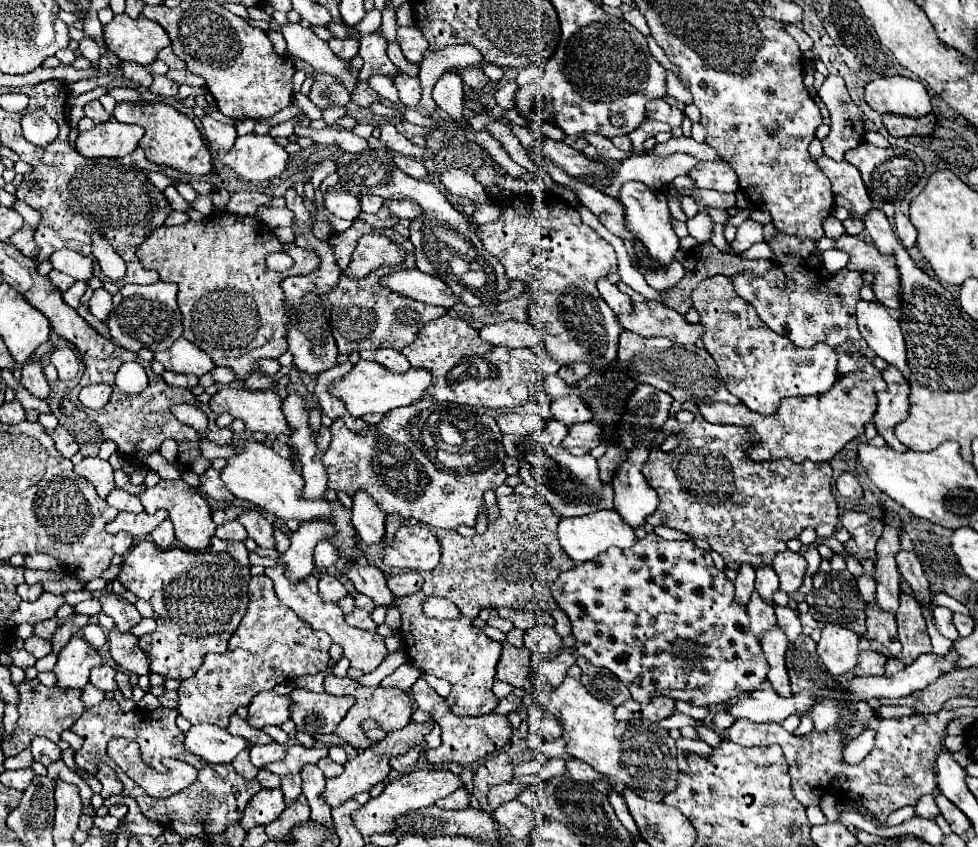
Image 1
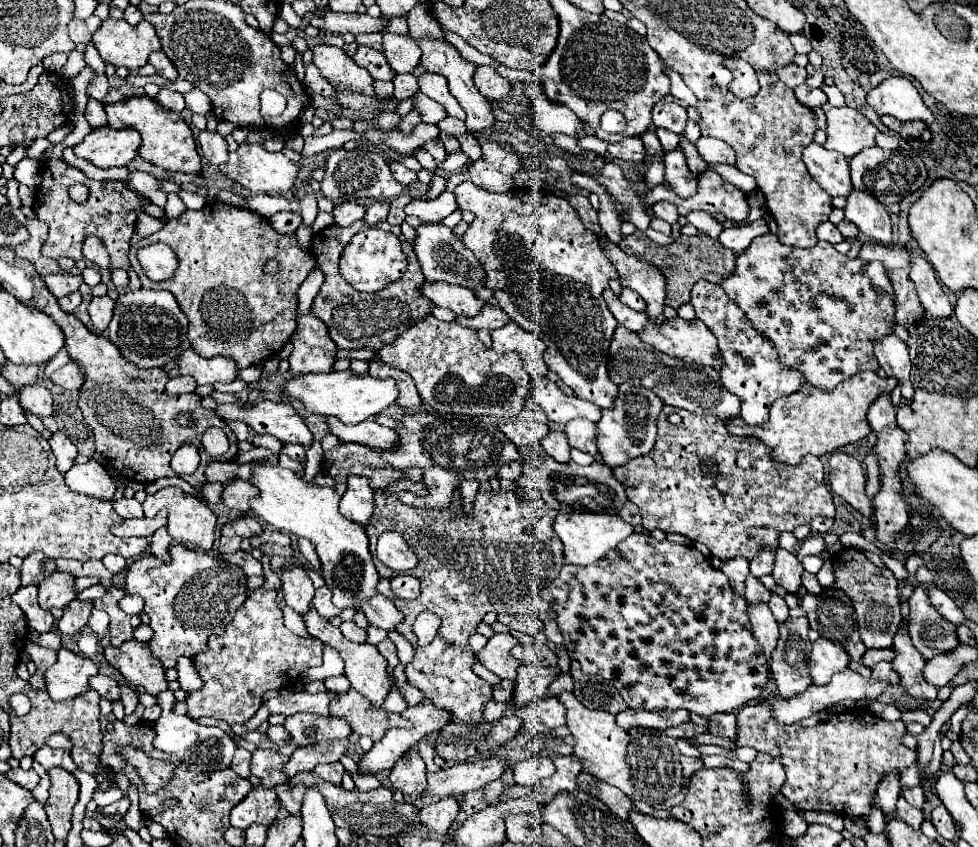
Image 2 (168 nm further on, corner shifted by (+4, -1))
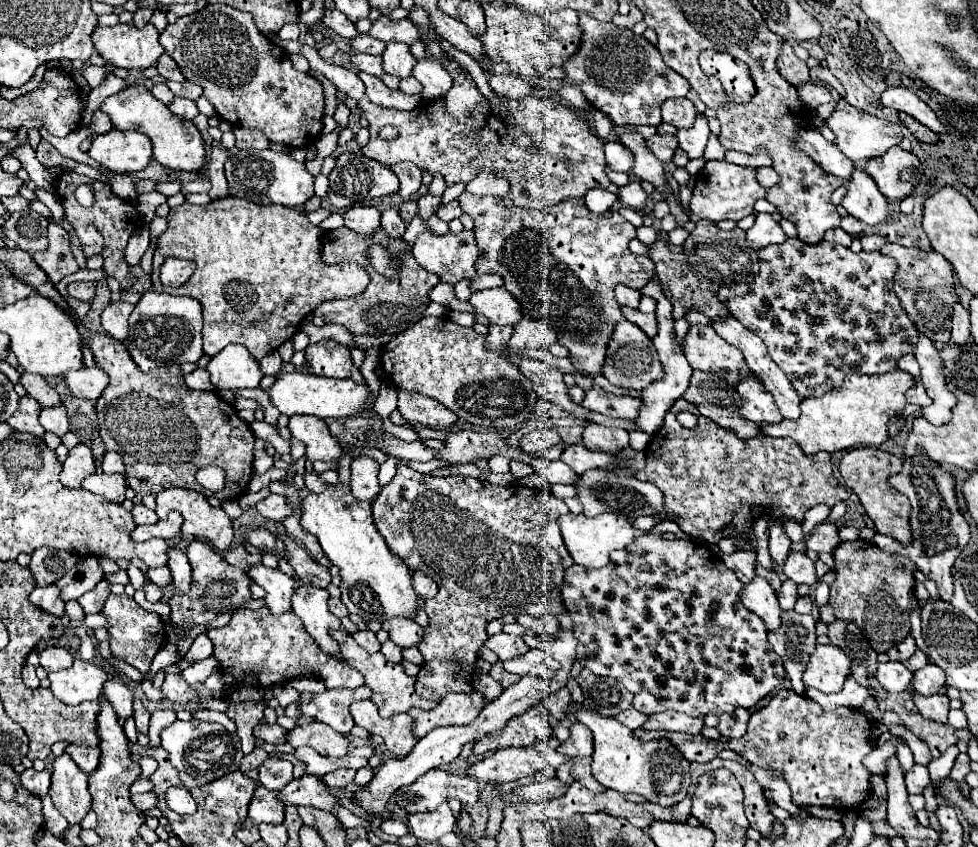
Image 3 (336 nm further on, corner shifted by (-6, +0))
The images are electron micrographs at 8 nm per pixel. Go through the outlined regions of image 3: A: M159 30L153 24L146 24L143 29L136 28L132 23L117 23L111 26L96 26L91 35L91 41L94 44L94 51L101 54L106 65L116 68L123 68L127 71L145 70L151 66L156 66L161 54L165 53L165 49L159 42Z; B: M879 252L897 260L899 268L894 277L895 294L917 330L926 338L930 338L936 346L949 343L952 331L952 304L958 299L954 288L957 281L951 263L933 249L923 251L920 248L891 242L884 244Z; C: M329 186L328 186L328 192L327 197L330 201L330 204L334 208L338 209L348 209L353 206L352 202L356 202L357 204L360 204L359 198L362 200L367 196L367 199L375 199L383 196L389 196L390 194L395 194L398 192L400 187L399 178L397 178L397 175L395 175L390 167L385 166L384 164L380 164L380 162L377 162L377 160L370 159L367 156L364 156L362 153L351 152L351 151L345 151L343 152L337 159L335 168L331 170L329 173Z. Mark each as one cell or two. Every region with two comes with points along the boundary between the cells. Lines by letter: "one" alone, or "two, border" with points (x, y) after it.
A: one
B: one
C: one

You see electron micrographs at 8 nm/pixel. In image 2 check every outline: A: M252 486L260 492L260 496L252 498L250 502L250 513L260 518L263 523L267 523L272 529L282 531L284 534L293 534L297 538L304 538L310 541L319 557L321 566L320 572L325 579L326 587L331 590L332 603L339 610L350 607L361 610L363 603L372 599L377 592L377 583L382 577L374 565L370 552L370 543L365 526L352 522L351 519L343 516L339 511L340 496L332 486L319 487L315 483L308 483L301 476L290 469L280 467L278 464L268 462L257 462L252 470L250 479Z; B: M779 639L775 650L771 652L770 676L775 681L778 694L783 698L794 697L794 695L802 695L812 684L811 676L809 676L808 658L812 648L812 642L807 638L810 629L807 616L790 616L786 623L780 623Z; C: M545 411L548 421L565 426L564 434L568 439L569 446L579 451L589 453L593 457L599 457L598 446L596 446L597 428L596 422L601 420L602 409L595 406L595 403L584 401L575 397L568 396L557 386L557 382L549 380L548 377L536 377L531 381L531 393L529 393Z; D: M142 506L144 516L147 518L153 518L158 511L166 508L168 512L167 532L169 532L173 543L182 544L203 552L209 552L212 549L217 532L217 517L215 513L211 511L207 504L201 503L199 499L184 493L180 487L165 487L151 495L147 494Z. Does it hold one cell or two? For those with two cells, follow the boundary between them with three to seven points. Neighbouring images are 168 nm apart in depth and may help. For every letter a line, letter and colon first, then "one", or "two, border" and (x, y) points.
A: one
B: one
C: two, border (595, 422), (584, 417), (577, 417), (564, 425)
D: one

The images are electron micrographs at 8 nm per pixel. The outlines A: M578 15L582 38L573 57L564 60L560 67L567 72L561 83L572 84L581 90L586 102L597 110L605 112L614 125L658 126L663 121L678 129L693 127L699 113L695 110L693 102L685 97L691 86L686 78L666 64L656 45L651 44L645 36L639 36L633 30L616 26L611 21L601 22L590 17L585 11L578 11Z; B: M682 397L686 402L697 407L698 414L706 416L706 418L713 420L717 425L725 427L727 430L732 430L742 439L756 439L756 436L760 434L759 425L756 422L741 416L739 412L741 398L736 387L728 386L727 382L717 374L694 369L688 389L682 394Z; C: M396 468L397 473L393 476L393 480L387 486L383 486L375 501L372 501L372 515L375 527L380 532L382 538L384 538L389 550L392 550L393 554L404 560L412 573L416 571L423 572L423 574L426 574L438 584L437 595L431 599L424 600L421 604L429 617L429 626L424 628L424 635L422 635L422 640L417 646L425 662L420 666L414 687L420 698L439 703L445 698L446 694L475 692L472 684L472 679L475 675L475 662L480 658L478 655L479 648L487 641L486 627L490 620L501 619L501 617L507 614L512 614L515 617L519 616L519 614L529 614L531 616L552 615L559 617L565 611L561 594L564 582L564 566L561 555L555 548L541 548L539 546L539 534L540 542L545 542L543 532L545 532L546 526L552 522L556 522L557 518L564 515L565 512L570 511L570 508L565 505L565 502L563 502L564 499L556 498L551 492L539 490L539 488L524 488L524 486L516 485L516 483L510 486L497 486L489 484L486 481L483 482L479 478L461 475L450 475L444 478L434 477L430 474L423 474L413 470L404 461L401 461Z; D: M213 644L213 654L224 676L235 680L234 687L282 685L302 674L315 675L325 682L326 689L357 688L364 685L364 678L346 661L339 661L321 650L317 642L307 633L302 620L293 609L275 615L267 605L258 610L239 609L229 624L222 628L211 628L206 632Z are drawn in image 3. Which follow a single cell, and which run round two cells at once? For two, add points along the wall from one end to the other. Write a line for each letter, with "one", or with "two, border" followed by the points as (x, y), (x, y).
A: two, border (684, 97), (679, 96), (667, 99), (660, 106), (662, 120)
B: one
C: one
D: one

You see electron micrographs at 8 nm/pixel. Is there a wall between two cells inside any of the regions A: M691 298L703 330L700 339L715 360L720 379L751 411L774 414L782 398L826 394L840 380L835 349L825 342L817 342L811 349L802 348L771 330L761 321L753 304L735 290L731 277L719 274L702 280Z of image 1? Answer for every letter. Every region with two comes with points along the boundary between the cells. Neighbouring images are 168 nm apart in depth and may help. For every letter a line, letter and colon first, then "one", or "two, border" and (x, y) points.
A: one

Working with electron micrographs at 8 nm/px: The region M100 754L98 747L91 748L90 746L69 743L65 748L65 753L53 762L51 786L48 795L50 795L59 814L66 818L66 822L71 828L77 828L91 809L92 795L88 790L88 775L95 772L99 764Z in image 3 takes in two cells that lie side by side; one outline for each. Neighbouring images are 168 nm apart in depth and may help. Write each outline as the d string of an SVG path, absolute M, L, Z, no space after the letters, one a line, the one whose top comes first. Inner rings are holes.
M69 743L65 748L65 753L69 754L75 761L75 764L84 770L87 775L95 772L99 764L100 754L99 748L91 748L90 746L83 746L81 744Z
M61 754L53 762L48 795L71 828L77 828L91 809L88 775L75 764L69 754Z

